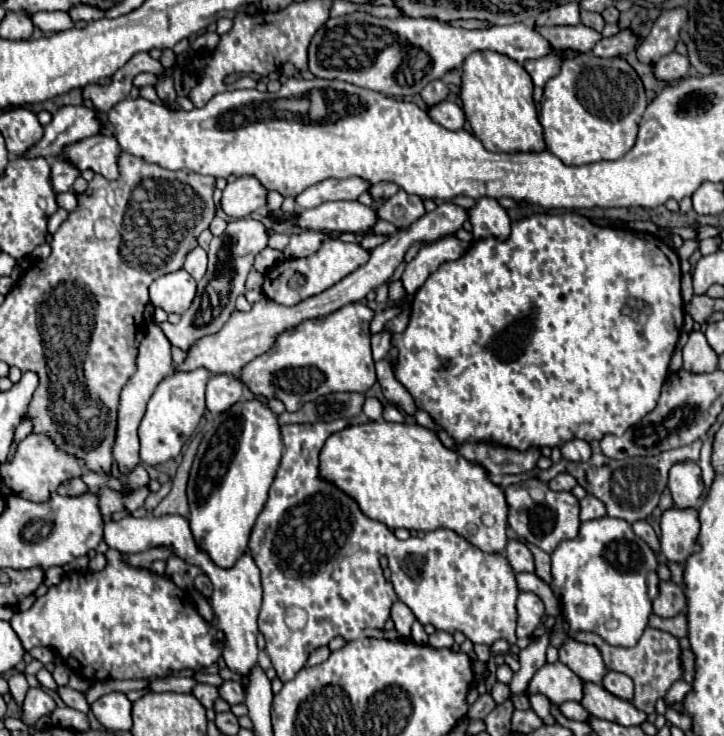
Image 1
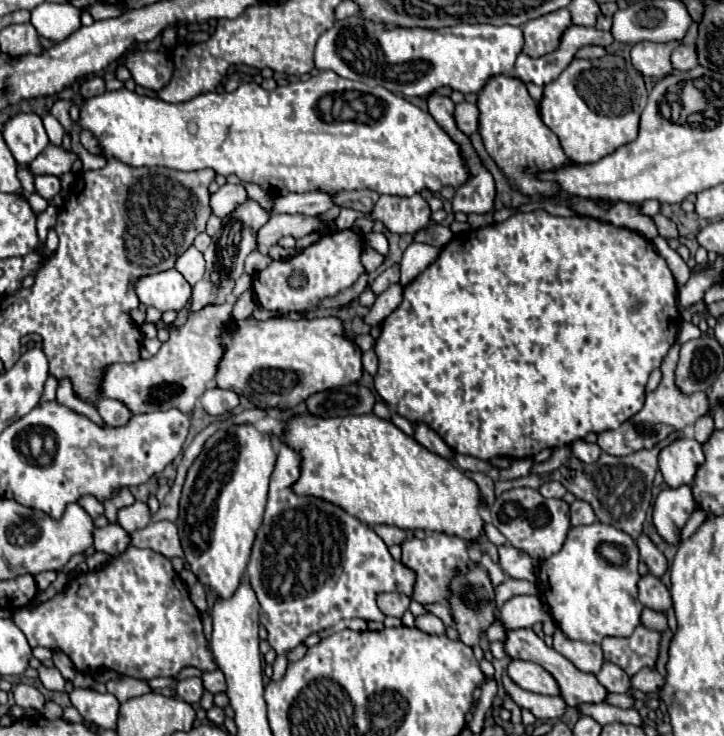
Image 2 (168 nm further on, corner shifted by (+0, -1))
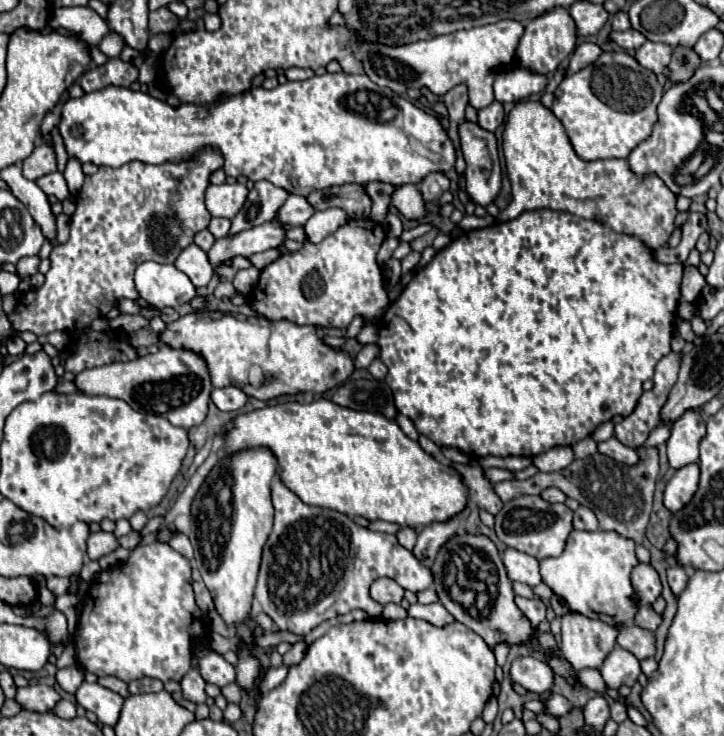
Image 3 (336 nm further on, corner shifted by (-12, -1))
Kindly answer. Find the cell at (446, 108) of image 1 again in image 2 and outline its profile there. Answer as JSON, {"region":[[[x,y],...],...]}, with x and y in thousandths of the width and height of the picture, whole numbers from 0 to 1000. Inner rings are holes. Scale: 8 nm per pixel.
{"region":[[[633,140],[630,143],[630,167],[633,167],[633,175],[644,183],[652,183],[660,178],[660,145],[652,143],[652,140]]]}

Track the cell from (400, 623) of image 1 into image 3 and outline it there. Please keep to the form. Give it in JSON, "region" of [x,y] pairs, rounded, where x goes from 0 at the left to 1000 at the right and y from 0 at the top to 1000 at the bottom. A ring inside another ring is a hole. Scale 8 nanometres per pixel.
{"region":[[[519,787],[519,792],[511,798],[511,808],[528,822],[552,819],[558,814],[558,800],[541,787]]]}

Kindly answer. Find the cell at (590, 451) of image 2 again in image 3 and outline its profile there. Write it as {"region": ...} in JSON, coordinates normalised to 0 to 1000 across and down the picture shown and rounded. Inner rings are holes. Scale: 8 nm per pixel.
{"region":[[[843,594],[840,599],[826,602],[826,615],[837,618],[837,621],[845,621],[845,624],[851,624],[851,626],[856,626],[856,629],[865,629],[865,632],[881,629],[878,613],[870,610],[870,607],[865,607],[865,605],[859,605],[851,594]]]}

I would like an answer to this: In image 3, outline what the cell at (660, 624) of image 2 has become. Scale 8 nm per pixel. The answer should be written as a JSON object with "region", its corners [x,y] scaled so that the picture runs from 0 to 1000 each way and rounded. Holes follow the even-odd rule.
{"region":[[[887,822],[884,830],[881,830],[881,836],[878,836],[878,841],[876,841],[876,846],[884,849],[884,852],[890,852],[890,855],[906,857],[909,849],[914,846],[914,836],[909,836],[909,833],[901,827],[901,822]]]}

